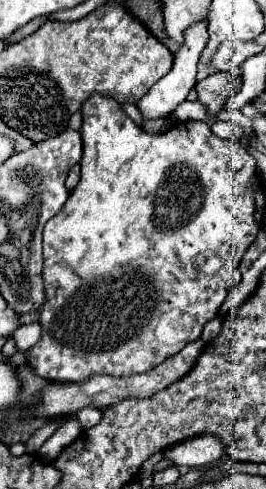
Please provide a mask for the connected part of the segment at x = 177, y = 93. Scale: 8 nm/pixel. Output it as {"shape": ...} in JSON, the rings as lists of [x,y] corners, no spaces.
{"shape":[[[199,20],[193,26],[189,26],[185,30],[185,40],[181,44],[181,48],[175,52],[173,58],[173,68],[169,70],[167,76],[163,76],[155,86],[151,86],[149,94],[145,94],[145,98],[141,98],[141,102],[137,104],[139,112],[143,114],[145,120],[157,120],[157,118],[167,118],[169,114],[175,112],[175,108],[187,98],[189,90],[195,86],[195,72],[197,72],[197,60],[203,52],[203,48],[207,46],[207,20]]]}

